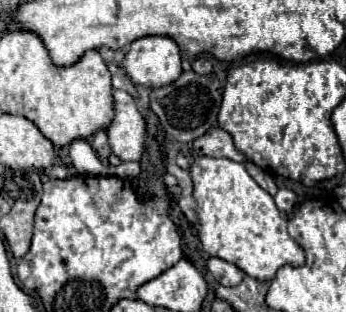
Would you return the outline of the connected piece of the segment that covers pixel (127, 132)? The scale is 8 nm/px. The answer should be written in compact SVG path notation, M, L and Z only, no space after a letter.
M113 91L113 99L115 117L107 129L111 151L121 161L139 161L145 143L145 121L129 93Z

